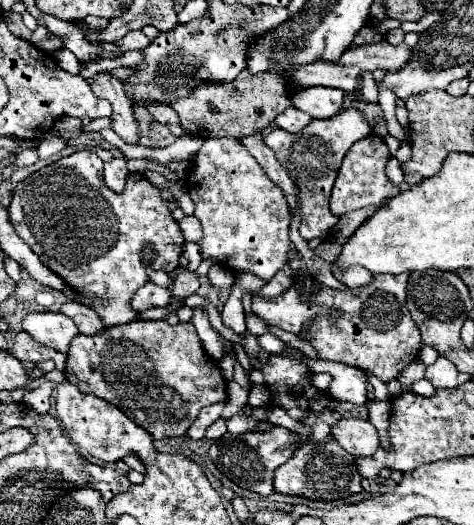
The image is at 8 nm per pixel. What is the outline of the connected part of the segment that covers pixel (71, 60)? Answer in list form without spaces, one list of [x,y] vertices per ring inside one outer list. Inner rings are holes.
[[[60,48],[52,54],[52,58],[58,62],[58,66],[70,74],[80,74],[80,60],[68,50],[68,48]]]

